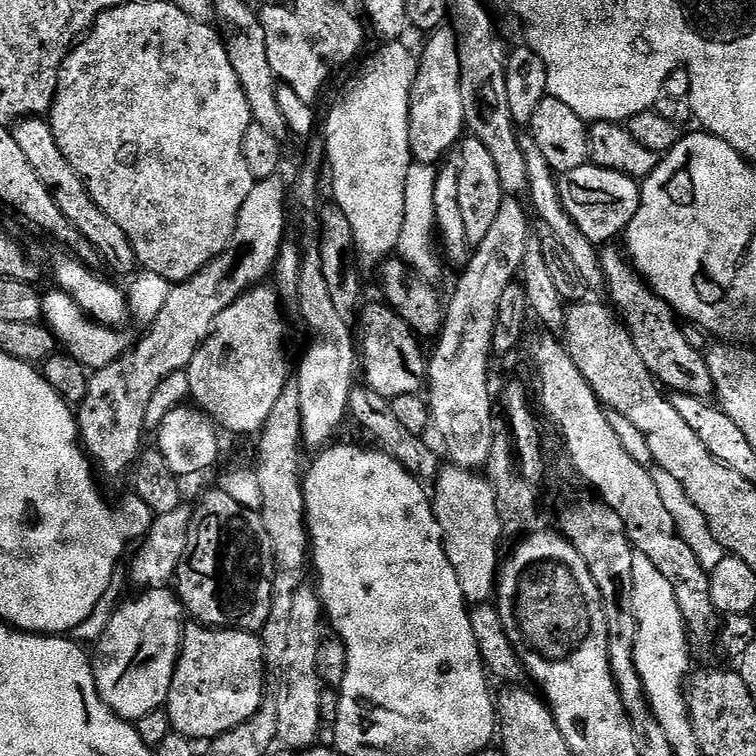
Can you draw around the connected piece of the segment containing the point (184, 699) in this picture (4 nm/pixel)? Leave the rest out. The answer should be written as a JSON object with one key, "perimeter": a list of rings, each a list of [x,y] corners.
{"perimeter":[[[195,626],[196,628],[188,628],[184,632],[184,645],[180,648],[180,661],[177,662],[176,668],[171,673],[170,687],[166,693],[166,713],[171,723],[171,727],[183,736],[195,738],[197,741],[207,738],[215,738],[220,733],[225,731],[227,720],[236,722],[241,719],[240,708],[244,708],[245,717],[254,717],[259,710],[261,704],[265,702],[266,695],[264,695],[264,656],[266,656],[265,645],[262,643],[259,635],[253,634],[251,631],[242,630],[242,632],[235,632],[235,627],[232,626]]]}

